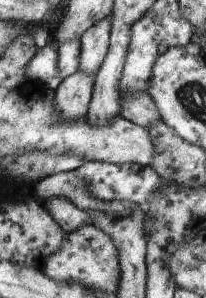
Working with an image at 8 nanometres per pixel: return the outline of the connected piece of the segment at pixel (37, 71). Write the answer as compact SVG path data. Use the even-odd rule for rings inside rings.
M45 45L31 58L26 65L27 76L34 81L40 81L46 88L54 91L62 82L57 67L59 49Z

